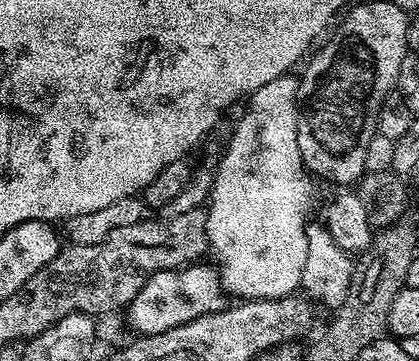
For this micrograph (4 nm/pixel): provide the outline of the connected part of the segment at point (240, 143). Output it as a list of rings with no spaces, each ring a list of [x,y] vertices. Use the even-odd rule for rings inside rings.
[[[287,76],[277,78],[264,88],[260,88],[250,95],[245,103],[246,111],[242,114],[242,119],[238,122],[238,127],[234,130],[234,135],[230,138],[230,147],[222,154],[222,159],[218,162],[218,171],[213,171],[212,181],[214,187],[210,193],[208,211],[206,213],[206,240],[209,249],[214,250],[214,254],[219,258],[216,262],[218,275],[222,277],[222,288],[227,295],[238,300],[249,300],[251,298],[289,298],[301,287],[302,273],[304,272],[304,260],[308,256],[308,236],[306,228],[310,214],[310,182],[311,175],[308,173],[306,165],[300,156],[300,144],[298,143],[298,78]]]

